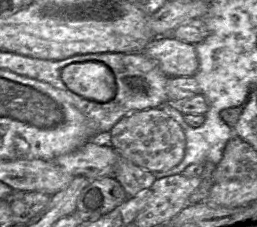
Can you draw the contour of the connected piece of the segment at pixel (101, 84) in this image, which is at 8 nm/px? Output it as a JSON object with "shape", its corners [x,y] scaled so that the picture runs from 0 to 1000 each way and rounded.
{"shape":[[[381,269],[280,278],[249,295],[237,344],[296,414],[377,449],[420,449],[451,414],[436,308]]]}

